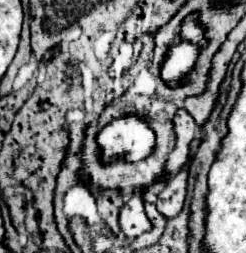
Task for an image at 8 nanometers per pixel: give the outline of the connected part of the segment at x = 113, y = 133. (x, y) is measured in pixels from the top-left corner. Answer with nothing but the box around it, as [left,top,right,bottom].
[97,115,155,165]

